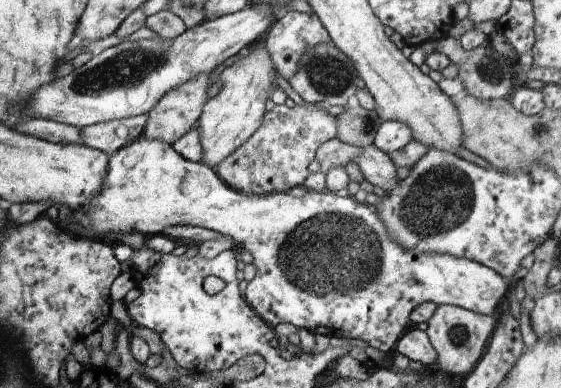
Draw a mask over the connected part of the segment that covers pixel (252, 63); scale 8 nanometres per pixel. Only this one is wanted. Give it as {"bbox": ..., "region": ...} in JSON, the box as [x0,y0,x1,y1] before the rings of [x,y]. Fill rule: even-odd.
{"bbox":[198,45,276,169],"region":[[[266,45],[247,47],[241,59],[228,65],[218,79],[222,87],[204,104],[198,128],[203,161],[214,169],[225,157],[235,152],[262,125],[266,101],[275,91],[276,69]]]}

